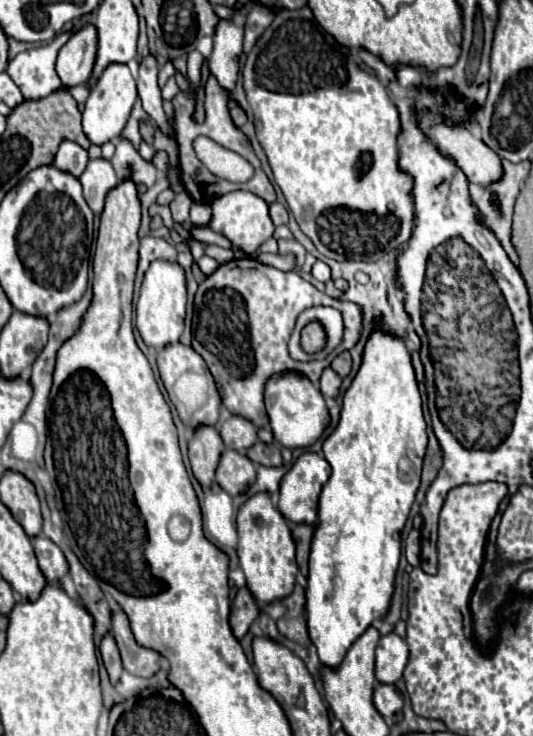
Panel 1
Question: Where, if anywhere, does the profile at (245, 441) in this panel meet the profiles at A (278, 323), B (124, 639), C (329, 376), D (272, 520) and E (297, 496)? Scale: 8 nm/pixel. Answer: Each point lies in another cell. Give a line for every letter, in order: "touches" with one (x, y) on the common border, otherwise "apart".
A: touches (244, 418)
B: apart
C: apart
D: apart
E: apart

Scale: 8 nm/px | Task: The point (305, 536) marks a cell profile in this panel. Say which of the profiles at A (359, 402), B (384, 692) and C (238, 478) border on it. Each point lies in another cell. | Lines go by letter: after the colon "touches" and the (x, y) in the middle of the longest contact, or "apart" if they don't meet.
A: touches (310, 549)
B: apart
C: apart

